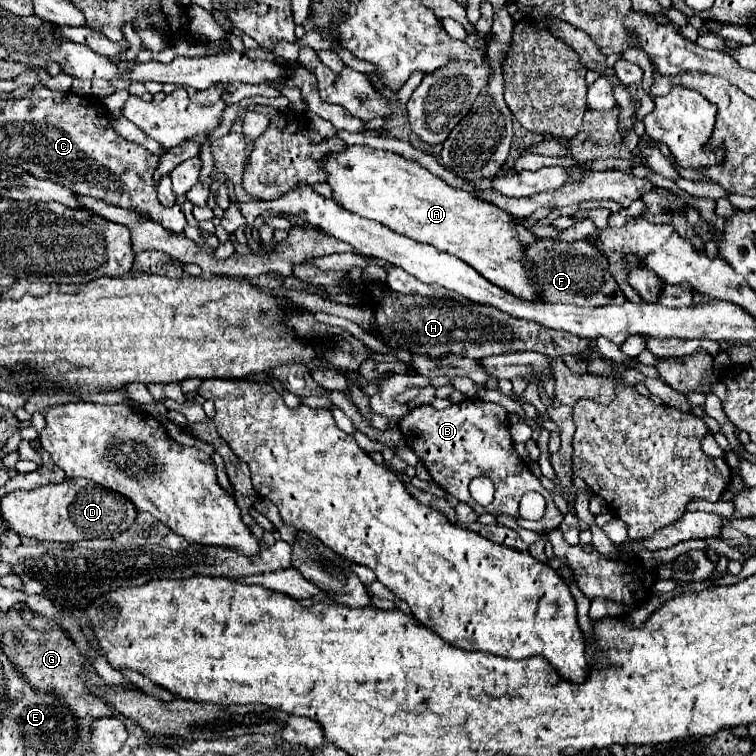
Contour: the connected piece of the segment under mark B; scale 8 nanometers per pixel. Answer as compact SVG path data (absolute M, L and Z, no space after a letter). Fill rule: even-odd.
M468 398L464 402L452 404L446 410L436 410L430 404L416 406L414 410L408 412L408 416L404 416L400 420L400 432L404 434L406 444L414 450L418 460L424 462L432 480L436 484L440 484L456 500L472 506L472 510L478 516L484 512L488 512L492 516L506 514L506 516L516 518L522 528L534 530L540 534L548 534L560 526L564 516L552 502L550 492L546 492L546 488L540 484L540 480L530 472L530 466L518 458L514 444L512 444L512 436L510 436L508 412L500 404ZM476 476L488 476L496 488L494 502L486 508L482 508L478 504L470 504L468 484ZM528 490L546 494L546 514L542 516L542 520L532 522L532 520L520 518L520 514L518 514L520 498Z

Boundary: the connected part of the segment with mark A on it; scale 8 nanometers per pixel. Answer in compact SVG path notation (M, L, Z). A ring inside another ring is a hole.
M346 146L338 154L330 154L322 160L322 170L328 176L328 186L332 188L332 198L336 204L352 214L376 220L398 234L404 234L416 242L432 244L440 252L448 252L470 264L492 284L508 290L510 294L526 300L538 300L538 292L532 286L532 278L524 272L524 246L516 238L516 226L510 222L510 214L498 206L478 200L472 194L448 186L442 178L428 172L414 160L406 160L396 152L372 150L370 146Z

